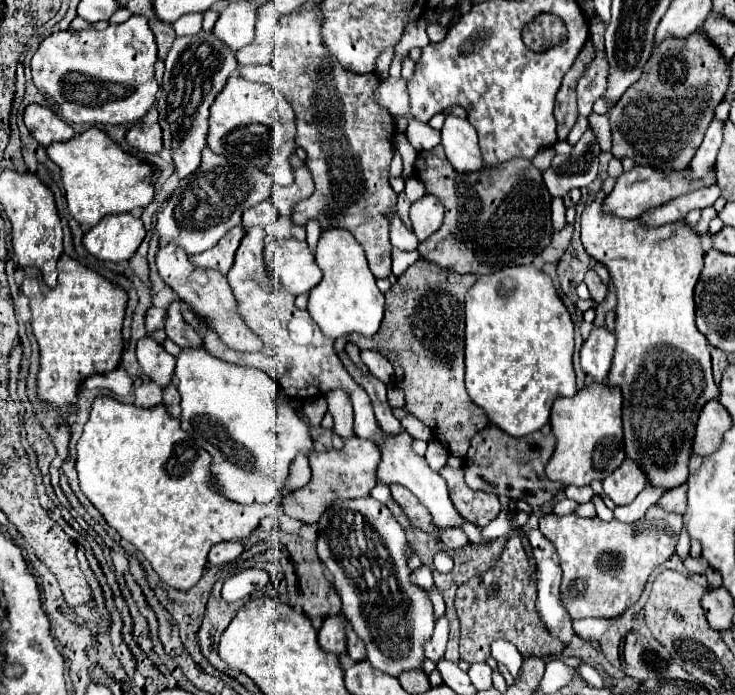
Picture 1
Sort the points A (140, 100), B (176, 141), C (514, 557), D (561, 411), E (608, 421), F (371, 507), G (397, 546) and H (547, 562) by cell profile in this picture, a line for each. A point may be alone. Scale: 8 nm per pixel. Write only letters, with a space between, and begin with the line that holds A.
A
B
C
D E
F G
H

